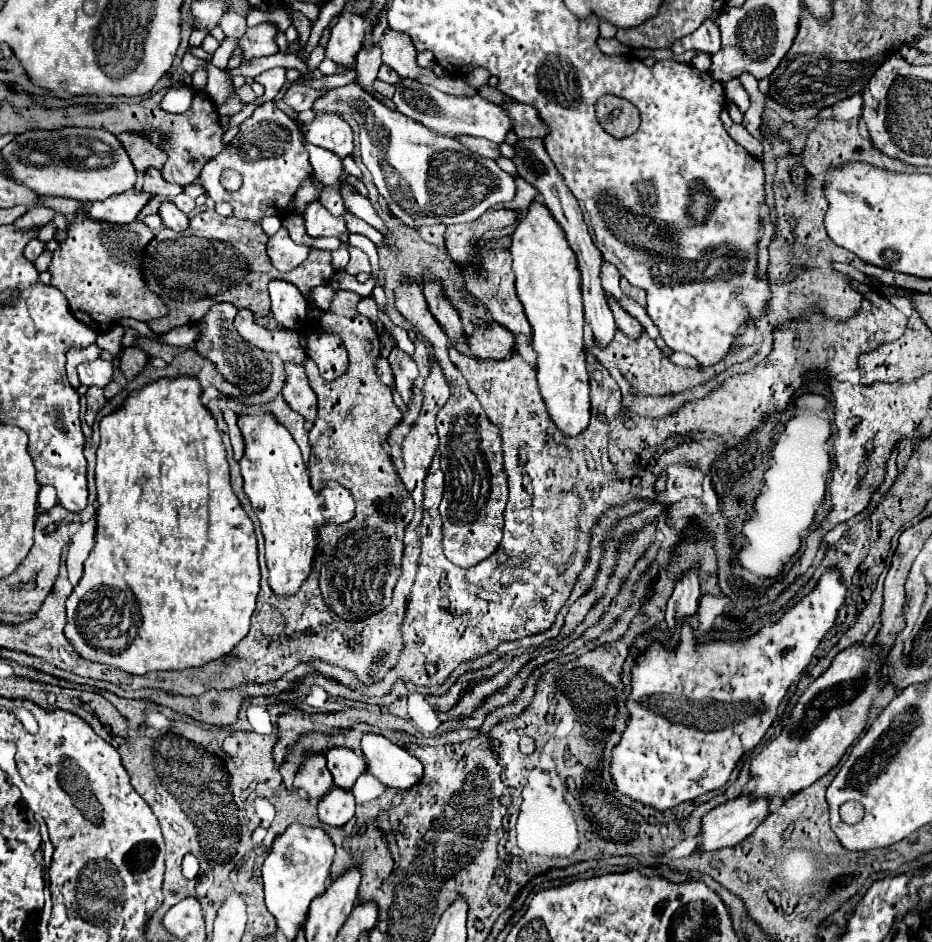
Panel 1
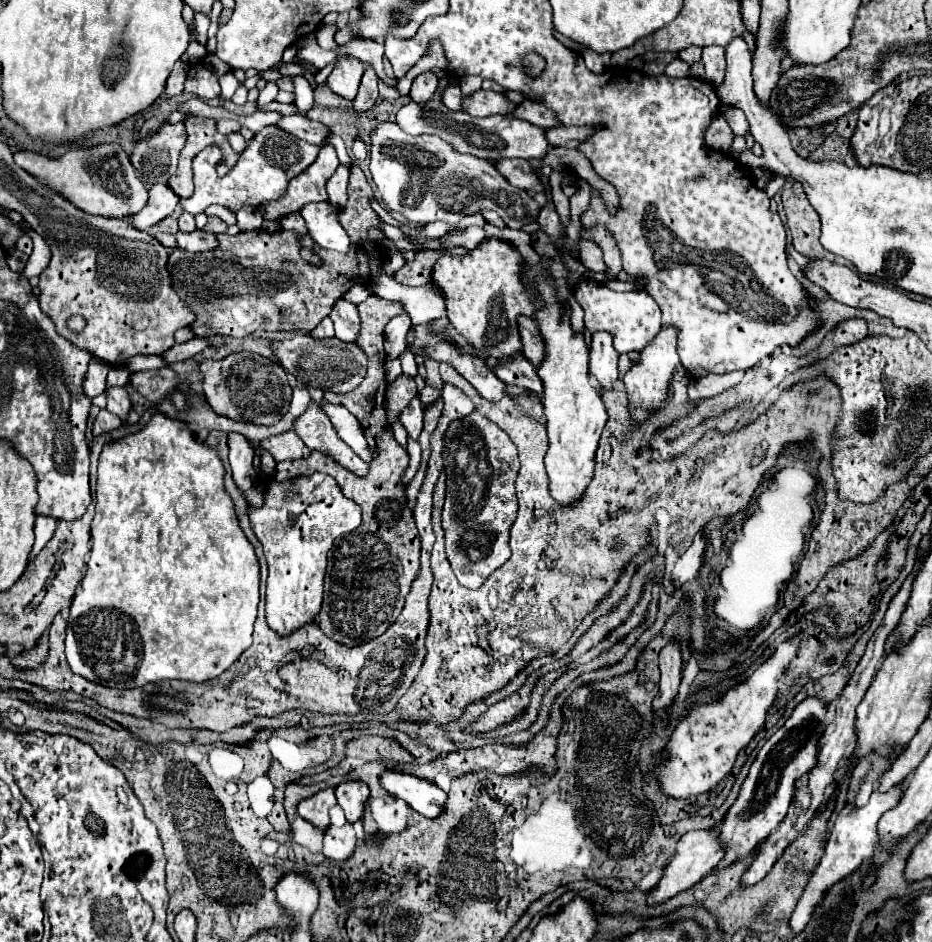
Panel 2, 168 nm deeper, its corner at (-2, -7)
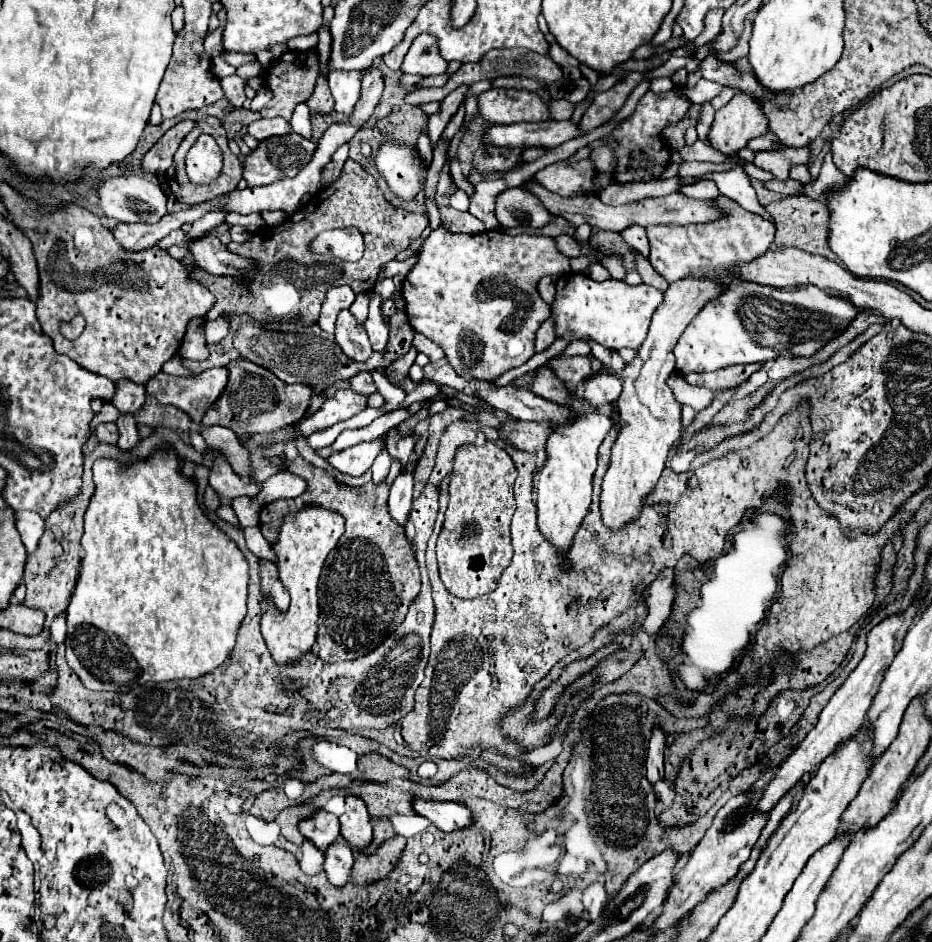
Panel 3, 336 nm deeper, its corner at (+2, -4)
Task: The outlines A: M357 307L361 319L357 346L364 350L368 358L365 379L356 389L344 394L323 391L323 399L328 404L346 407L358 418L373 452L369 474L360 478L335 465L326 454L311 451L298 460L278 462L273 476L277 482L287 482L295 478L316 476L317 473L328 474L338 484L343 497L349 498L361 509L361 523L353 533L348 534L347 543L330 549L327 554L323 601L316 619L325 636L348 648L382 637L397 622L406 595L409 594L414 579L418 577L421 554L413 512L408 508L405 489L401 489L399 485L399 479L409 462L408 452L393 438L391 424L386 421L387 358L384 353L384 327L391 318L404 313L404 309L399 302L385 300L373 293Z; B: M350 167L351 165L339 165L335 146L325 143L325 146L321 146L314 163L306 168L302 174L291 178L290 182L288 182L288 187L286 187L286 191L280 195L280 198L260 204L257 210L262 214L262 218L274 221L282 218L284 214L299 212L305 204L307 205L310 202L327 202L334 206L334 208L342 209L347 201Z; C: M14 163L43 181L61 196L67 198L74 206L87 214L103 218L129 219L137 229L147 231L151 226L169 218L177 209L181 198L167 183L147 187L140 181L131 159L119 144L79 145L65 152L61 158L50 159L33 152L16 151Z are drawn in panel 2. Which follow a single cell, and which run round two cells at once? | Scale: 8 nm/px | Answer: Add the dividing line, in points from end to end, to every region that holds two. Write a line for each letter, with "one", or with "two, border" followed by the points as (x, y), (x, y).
A: one
B: two, border (338, 164), (327, 179), (327, 201)
C: two, border (150, 188), (148, 190), (148, 203), (138, 213), (128, 218)

